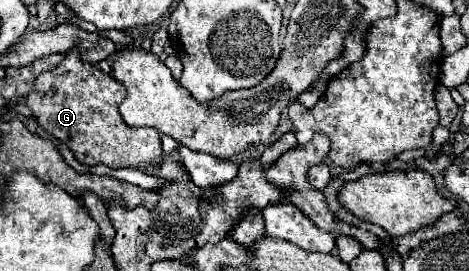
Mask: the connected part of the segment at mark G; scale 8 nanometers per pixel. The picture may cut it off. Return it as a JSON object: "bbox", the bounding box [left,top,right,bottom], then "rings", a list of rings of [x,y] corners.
{"bbox":[26,49,162,169],"rings":[[[70,49],[60,65],[36,77],[32,93],[26,97],[26,105],[36,115],[38,125],[52,137],[66,143],[74,157],[84,165],[104,163],[112,169],[142,169],[150,163],[158,165],[162,161],[160,133],[152,127],[128,127],[122,121],[118,105],[124,95],[126,91],[122,83],[104,73],[100,67],[84,63],[78,49]]]}

